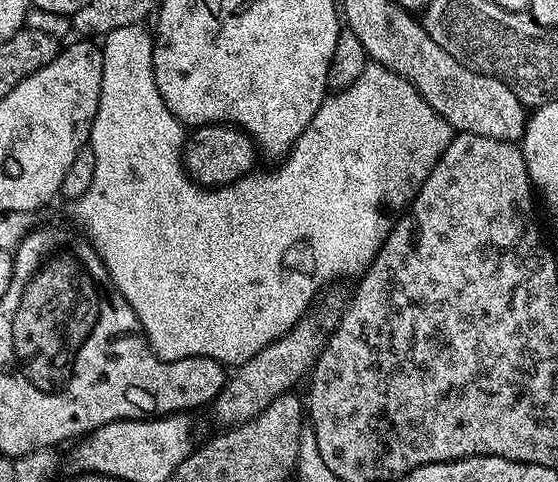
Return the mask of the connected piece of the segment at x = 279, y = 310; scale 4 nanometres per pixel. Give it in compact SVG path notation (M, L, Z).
M107 47L102 48L104 59L104 71L101 77L100 103L97 105L96 117L92 123L89 146L93 149L93 161L97 161L97 165L93 168L93 185L89 185L89 190L86 191L85 197L81 197L74 204L75 215L79 218L79 223L82 234L91 240L91 244L95 246L95 251L101 257L101 261L105 265L105 269L109 273L111 283L121 293L121 297L125 297L125 301L129 301L129 305L133 309L133 313L137 313L137 321L141 321L143 332L147 334L147 344L151 346L155 356L158 359L168 359L169 361L177 361L185 357L209 357L216 359L217 362L224 365L238 365L249 361L249 357L253 357L257 353L261 353L261 349L265 349L271 343L275 343L278 339L283 339L285 333L289 333L299 324L300 319L310 312L313 304L316 302L315 294L318 293L319 287L323 287L326 283L331 283L334 279L339 279L342 275L358 276L373 260L379 251L379 246L387 239L388 233L395 225L397 216L410 204L415 198L415 193L429 177L429 173L433 169L433 165L441 157L441 153L451 143L453 138L453 128L445 122L440 115L434 111L429 105L429 101L425 101L421 97L421 93L417 93L417 89L409 80L402 79L397 73L393 73L389 69L385 69L379 63L368 62L367 68L361 73L361 77L357 77L357 81L353 81L353 85L349 85L344 91L337 91L328 94L327 98L317 109L317 113L313 117L313 121L309 121L309 125L305 125L305 133L301 133L301 137L297 137L297 141L291 144L291 150L287 152L283 163L276 171L256 170L250 175L243 176L236 183L226 183L224 187L201 187L194 182L190 175L187 174L187 168L183 165L183 144L185 142L185 127L180 123L178 117L169 109L169 105L165 105L165 101L161 97L161 93L157 89L157 81L153 73L153 57L151 56L151 47Z

